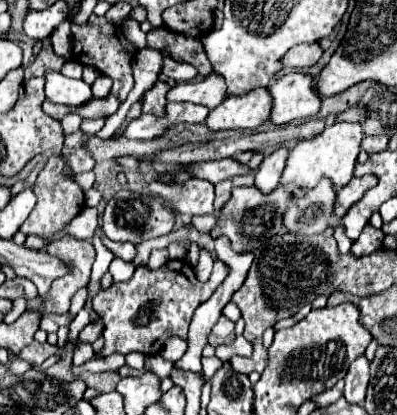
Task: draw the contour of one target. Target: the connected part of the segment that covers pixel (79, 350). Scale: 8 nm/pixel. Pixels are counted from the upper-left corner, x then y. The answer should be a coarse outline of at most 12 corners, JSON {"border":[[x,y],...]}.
{"border":[[78,343],[74,365],[82,365],[94,357],[90,343]]}

